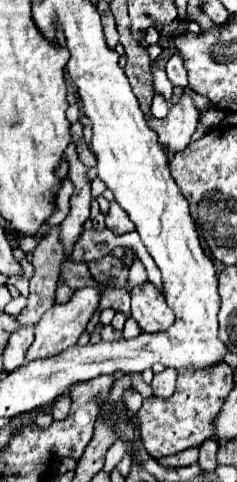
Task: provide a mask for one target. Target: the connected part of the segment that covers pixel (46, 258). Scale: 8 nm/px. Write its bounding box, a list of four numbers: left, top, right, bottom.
[17,226,67,326]

